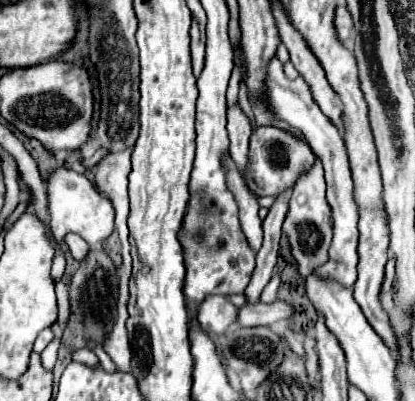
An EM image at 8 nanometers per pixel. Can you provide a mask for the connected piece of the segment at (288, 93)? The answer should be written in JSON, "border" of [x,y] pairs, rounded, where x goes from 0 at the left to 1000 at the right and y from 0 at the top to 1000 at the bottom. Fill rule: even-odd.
{"border":[[[667,145],[653,150],[648,170],[643,170],[643,229],[648,229],[648,264],[658,274],[658,284],[677,299],[687,299],[692,309],[720,319],[740,349],[745,364],[754,369],[754,379],[764,384],[764,394],[773,399],[778,419],[783,419],[783,454],[788,454],[788,499],[798,514],[798,539],[802,539],[802,608],[793,618],[793,648],[783,663],[759,668],[754,683],[783,688],[783,698],[812,698],[812,708],[831,708],[831,718],[846,718],[860,698],[860,509],[851,499],[851,454],[846,454],[846,424],[841,424],[841,399],[836,399],[836,379],[831,379],[831,359],[827,359],[827,339],[817,334],[817,324],[807,319],[807,309],[773,279],[769,259],[759,259],[754,234],[745,229],[745,214],[735,209],[730,195],[711,195],[711,200],[692,200],[682,175],[677,175],[677,155]]]}

